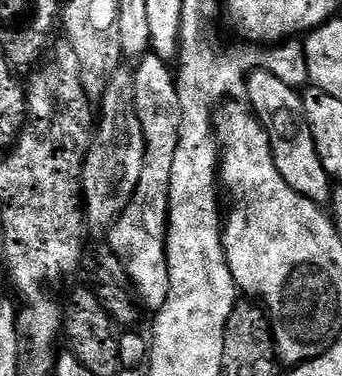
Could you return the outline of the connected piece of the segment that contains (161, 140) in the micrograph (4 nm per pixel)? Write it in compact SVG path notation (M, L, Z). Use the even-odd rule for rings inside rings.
M150 51L140 58L138 69L133 73L133 86L137 100L139 123L143 123L145 136L145 158L143 159L143 175L139 175L139 187L135 187L135 195L131 203L123 211L123 215L108 230L107 244L114 253L120 253L125 262L133 285L137 288L140 304L146 310L156 311L167 303L169 294L169 272L167 271L167 235L169 234L169 192L171 191L171 163L175 163L175 147L179 147L179 127L181 126L181 104L177 94L175 73L165 60Z

